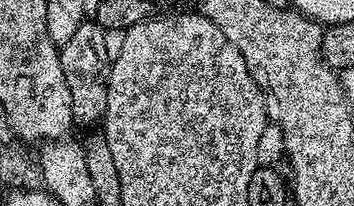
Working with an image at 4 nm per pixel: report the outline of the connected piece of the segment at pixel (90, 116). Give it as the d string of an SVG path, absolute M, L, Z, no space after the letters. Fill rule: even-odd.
M85 20L69 40L59 46L61 72L65 72L65 84L71 97L71 116L76 123L91 126L102 123L109 100L109 72L113 61L112 51L107 51L107 38L103 27L94 20Z

